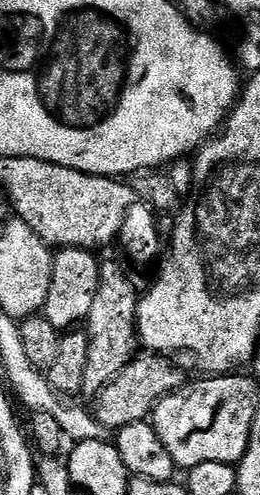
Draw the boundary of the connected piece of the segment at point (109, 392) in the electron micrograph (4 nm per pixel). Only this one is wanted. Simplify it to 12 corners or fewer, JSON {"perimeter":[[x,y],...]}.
{"perimeter":[[135,358],[93,397],[117,430],[153,413],[184,383],[169,359]]}

